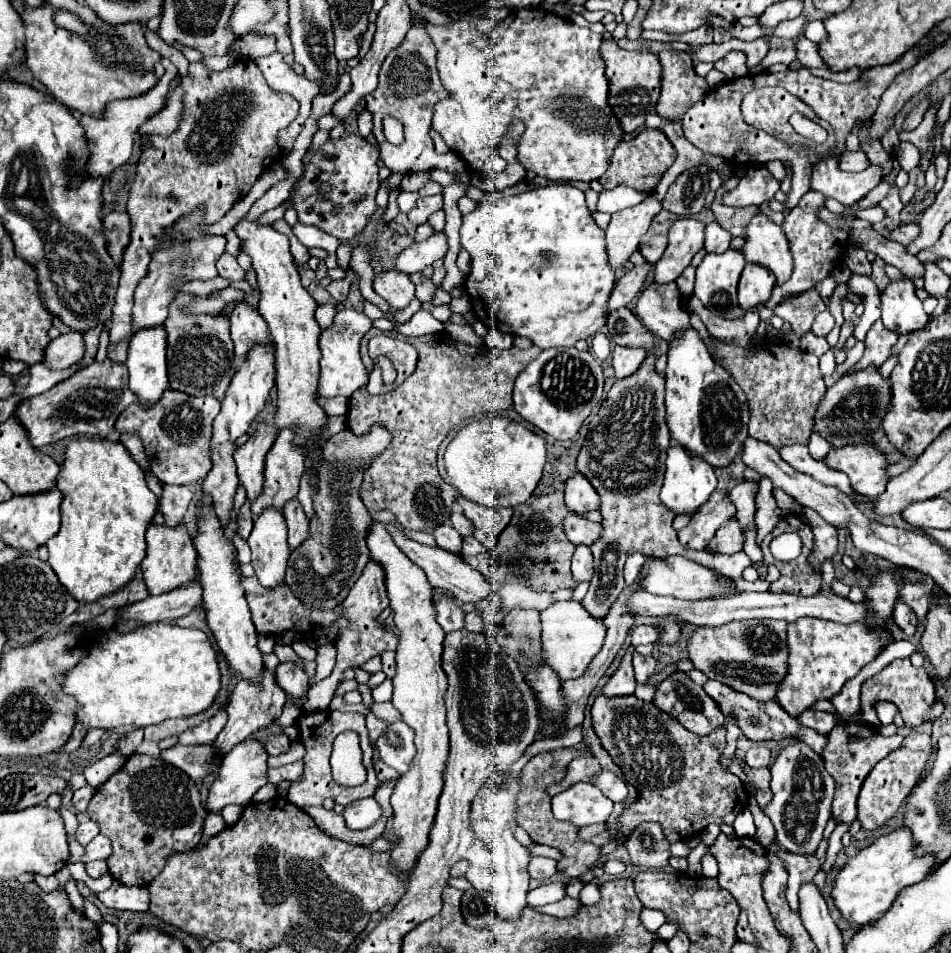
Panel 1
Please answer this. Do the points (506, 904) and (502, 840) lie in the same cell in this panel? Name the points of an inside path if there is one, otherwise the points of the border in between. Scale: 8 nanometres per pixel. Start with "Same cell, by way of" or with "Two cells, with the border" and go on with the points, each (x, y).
Same cell, by way of (503, 872)

